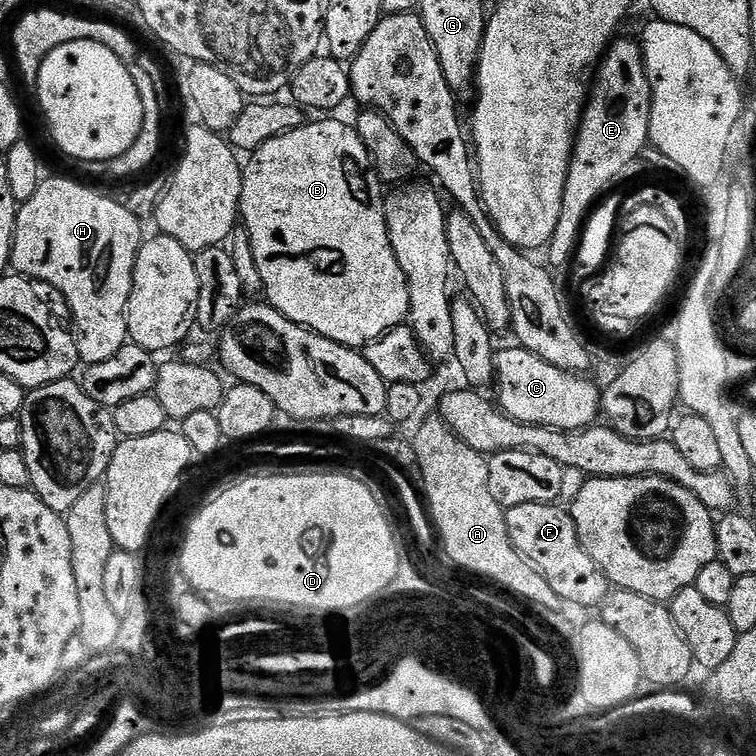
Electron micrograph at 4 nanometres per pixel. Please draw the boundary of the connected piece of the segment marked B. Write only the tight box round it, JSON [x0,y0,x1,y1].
[240,118,410,349]

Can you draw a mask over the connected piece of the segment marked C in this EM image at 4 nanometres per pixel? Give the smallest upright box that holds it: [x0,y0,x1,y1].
[495,346,602,432]

